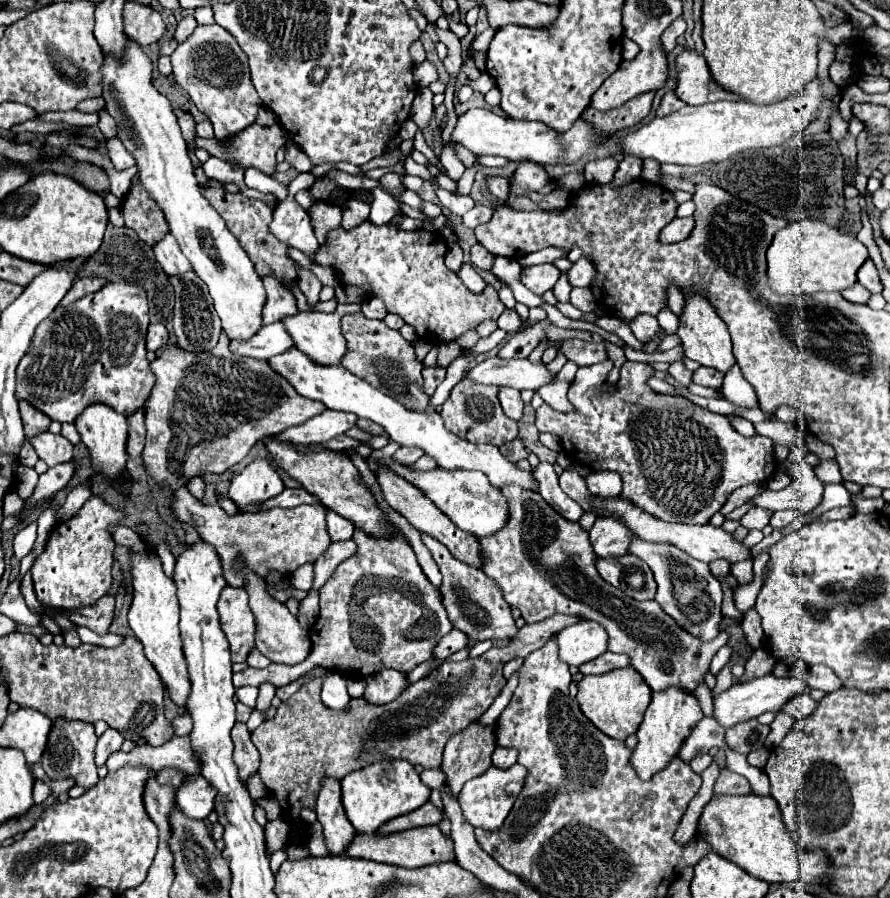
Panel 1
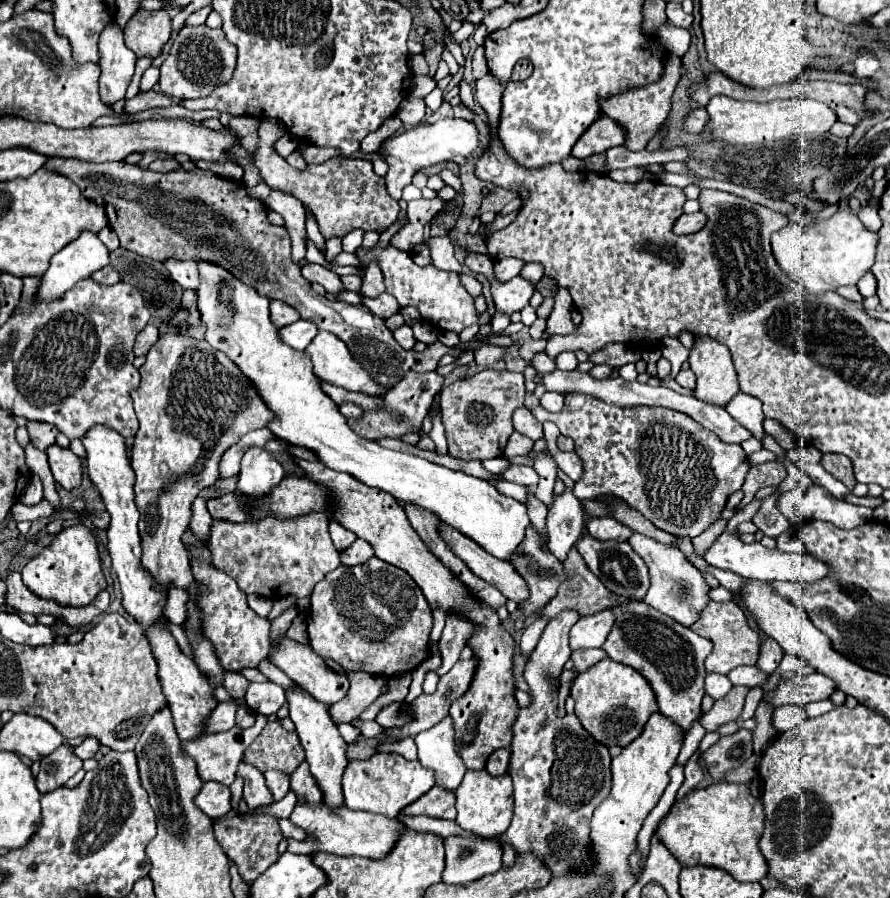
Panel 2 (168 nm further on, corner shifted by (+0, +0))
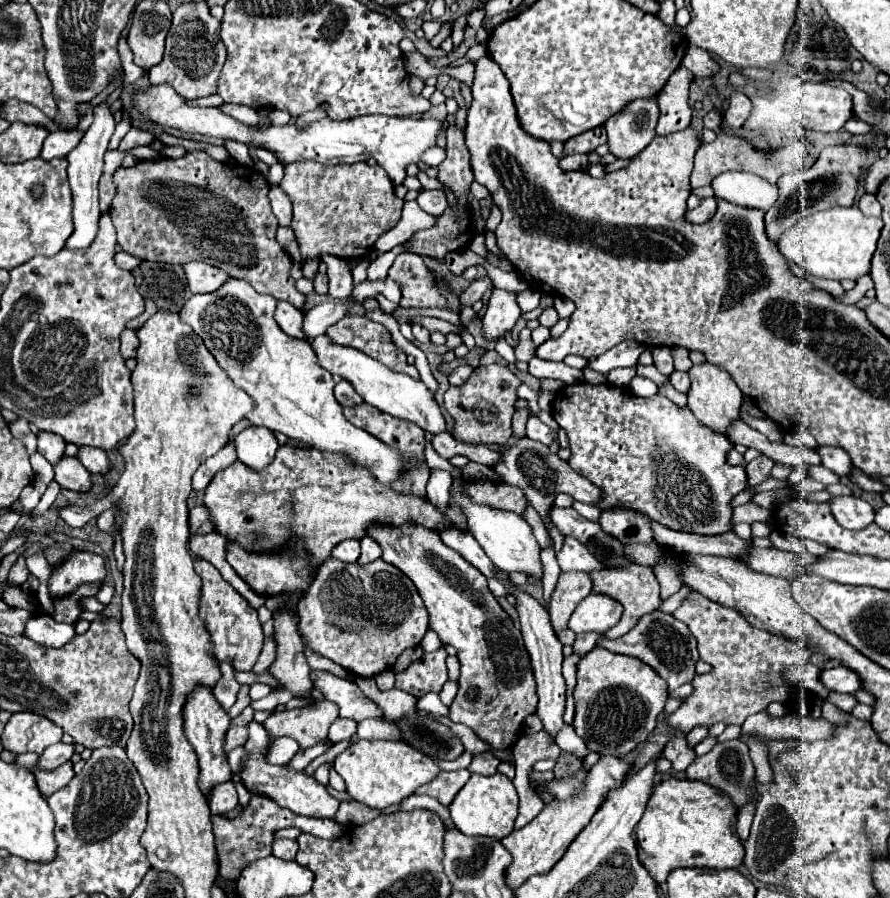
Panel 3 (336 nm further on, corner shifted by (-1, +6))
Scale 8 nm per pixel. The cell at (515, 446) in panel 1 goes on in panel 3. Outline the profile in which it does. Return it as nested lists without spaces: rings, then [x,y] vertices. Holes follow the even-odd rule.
[[[518,408],[518,410],[514,412],[514,418],[512,418],[512,430],[514,430],[514,436],[516,436],[516,438],[526,436],[526,434],[524,434],[524,428],[526,428],[526,420],[528,420],[530,414],[532,414],[530,408]]]

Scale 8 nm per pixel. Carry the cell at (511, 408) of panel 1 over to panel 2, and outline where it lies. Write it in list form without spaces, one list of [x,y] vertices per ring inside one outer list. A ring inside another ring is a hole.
[[[525,406],[517,408],[517,412],[513,412],[513,426],[517,432],[529,436],[531,440],[537,440],[543,436],[541,424],[535,420],[535,416]]]

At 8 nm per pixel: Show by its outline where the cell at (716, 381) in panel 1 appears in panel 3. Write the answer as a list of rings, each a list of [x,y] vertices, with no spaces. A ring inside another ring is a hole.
[[[672,372],[670,374],[670,384],[678,390],[678,392],[688,392],[690,390],[690,378],[686,372]]]

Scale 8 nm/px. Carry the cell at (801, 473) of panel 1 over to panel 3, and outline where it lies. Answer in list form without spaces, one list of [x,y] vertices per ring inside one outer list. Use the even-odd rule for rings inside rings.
[[[836,496],[830,502],[830,510],[842,528],[862,530],[874,522],[874,508],[856,496]]]

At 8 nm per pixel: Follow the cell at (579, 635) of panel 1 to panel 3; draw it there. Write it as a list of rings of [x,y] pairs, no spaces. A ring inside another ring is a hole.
[[[588,594],[570,616],[568,628],[578,632],[600,632],[604,634],[608,628],[616,626],[622,616],[622,604],[604,594]]]

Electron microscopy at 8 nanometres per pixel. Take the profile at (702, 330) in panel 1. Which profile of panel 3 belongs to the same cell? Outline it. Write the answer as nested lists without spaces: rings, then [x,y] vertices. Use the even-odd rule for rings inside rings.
[[[704,362],[700,366],[692,366],[688,376],[692,380],[692,388],[688,392],[688,408],[698,418],[698,422],[702,422],[702,426],[712,428],[714,432],[726,436],[730,422],[736,422],[740,418],[740,406],[742,406],[740,388],[734,384],[734,380],[730,378],[728,372],[720,370],[718,366],[712,366],[708,362]]]

